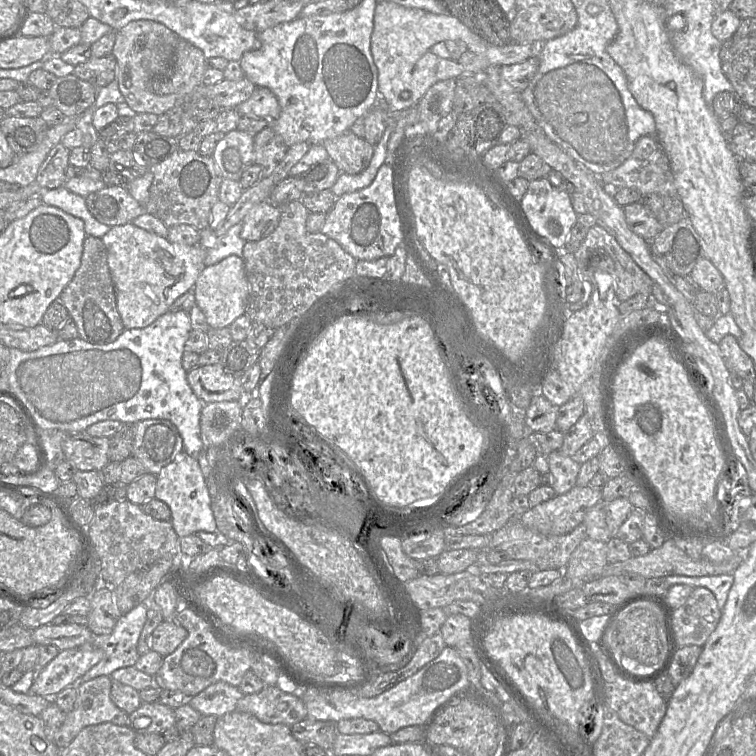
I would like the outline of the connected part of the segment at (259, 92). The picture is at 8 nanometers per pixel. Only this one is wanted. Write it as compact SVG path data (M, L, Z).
M257 87L251 97L234 108L238 114L259 117L270 122L280 115L280 105L274 93L265 87Z

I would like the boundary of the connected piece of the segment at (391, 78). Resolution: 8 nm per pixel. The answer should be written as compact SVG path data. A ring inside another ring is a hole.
M391 1L377 2L371 37L371 53L378 69L378 92L382 94L385 102L381 107L384 107L388 113L403 111L415 106L427 90L438 81L457 79L466 75L481 77L489 66L507 66L523 62L531 57L538 57L543 43L543 41L537 41L530 44L508 43L505 46L494 46L471 32L451 15L433 14L422 9L404 7ZM403 91L410 93L410 97L406 100L401 98Z

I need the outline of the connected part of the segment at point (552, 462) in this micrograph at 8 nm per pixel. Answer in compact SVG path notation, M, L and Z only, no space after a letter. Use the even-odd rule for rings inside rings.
M553 451L546 458L552 475L552 488L555 494L567 493L576 485L580 464L560 451Z

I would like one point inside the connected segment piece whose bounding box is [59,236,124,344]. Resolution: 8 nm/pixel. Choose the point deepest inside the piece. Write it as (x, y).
(89, 298)

